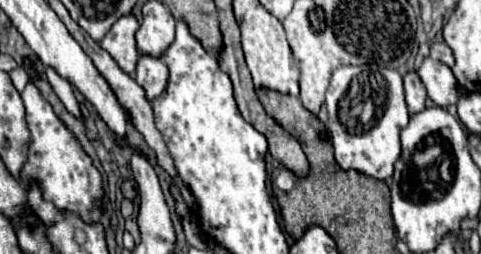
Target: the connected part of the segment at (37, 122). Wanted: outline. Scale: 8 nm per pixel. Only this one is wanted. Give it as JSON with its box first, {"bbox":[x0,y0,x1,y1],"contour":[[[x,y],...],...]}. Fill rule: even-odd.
{"bbox":[20,81,104,223],"contour":[[[30,81],[22,99],[26,105],[26,125],[30,131],[26,163],[20,171],[20,183],[24,189],[30,189],[30,183],[38,183],[44,201],[52,201],[56,209],[78,213],[86,223],[98,223],[104,215],[104,185],[102,175],[94,167],[90,155],[80,145],[78,137],[64,125],[64,121],[54,113],[52,105],[42,97],[40,89]]]}

